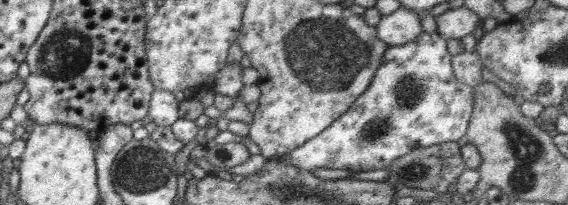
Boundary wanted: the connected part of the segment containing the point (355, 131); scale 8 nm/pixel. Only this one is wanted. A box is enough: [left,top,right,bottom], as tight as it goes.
[280,32,474,171]

